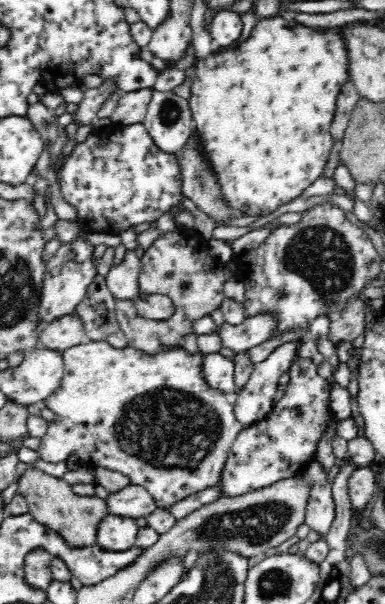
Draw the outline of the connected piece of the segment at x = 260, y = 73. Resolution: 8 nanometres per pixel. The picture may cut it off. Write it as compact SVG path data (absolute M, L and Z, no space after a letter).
M271 16L260 18L252 28L250 36L244 39L236 47L230 49L214 49L208 52L204 57L198 59L194 64L193 77L189 83L188 98L190 100L190 109L192 110L193 122L195 123L195 142L193 151L195 151L210 170L210 174L216 179L218 186L218 200L228 208L228 213L233 217L252 217L252 219L264 219L276 213L282 205L295 199L302 198L304 191L310 187L317 179L324 176L324 169L328 167L330 153L332 153L332 117L334 117L334 105L336 105L336 93L338 85L342 83L342 77L347 77L347 53L340 37L335 33L330 33L318 37L313 29L304 27L303 24L293 23L290 19L282 16Z

